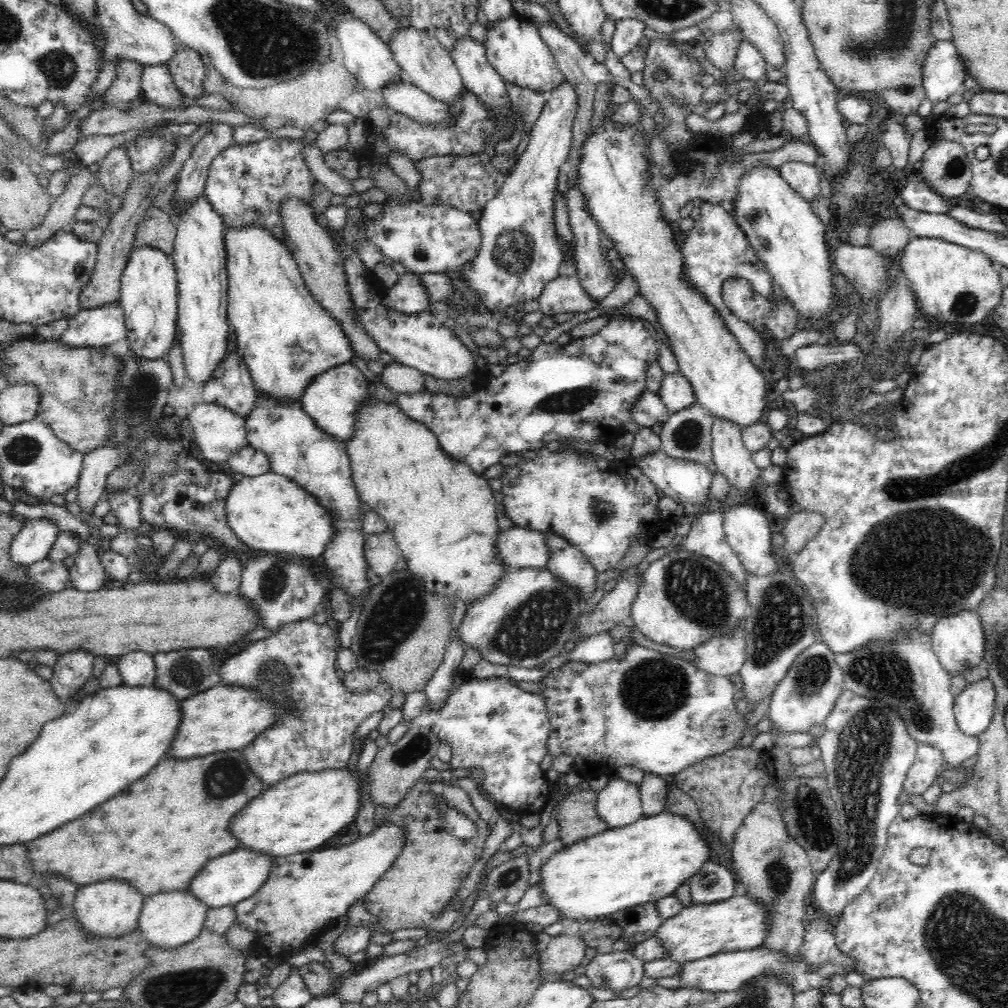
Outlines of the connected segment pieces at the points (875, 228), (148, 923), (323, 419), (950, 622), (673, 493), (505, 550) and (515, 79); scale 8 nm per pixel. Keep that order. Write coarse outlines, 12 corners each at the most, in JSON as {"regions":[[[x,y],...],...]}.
{"regions":[[[898,217],[873,220],[869,246],[895,260],[910,240]],[[192,892],[142,900],[136,922],[151,947],[178,948],[203,931]],[[352,363],[316,376],[300,403],[346,444],[372,382]],[[977,613],[940,617],[930,637],[951,677],[983,662]],[[663,451],[644,457],[641,472],[687,512],[709,503],[707,466]],[[500,532],[497,554],[509,568],[546,569],[544,533]],[[515,15],[486,57],[507,83],[550,95],[563,74],[534,23]]]}

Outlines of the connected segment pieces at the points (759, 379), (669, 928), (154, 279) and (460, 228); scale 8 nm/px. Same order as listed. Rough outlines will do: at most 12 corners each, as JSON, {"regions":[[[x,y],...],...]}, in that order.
{"regions":[[[639,124],[590,132],[577,182],[696,403],[746,427],[767,398],[685,264]],[[742,893],[691,903],[654,937],[682,965],[757,949],[766,909]],[[132,248],[119,303],[134,357],[158,361],[178,337],[177,272]],[[394,204],[362,238],[410,273],[472,264],[480,228],[440,204]]]}

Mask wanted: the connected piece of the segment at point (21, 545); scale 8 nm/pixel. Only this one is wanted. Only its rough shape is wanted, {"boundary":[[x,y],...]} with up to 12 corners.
{"boundary":[[32,519],[8,548],[24,566],[46,559],[59,531]]}

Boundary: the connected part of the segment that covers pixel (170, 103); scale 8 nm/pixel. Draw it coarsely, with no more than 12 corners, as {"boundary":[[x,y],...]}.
{"boundary":[[146,65],[141,92],[147,102],[185,110],[186,97],[168,65]]}

